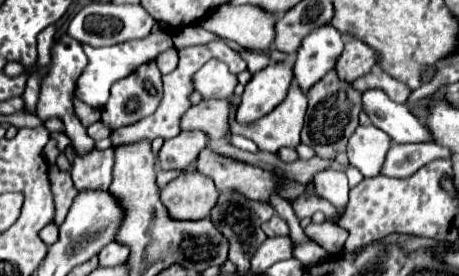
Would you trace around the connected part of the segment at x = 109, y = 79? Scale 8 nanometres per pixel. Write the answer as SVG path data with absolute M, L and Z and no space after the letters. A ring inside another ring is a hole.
M166 30L162 32L152 32L150 36L140 40L132 40L132 42L122 42L116 46L104 46L104 48L94 48L88 44L82 44L86 56L88 56L88 66L84 68L82 76L78 78L78 86L76 86L76 98L80 98L82 102L86 102L92 108L104 108L108 94L110 94L110 86L114 84L114 80L120 80L122 76L128 76L130 72L134 72L134 68L138 68L142 62L156 58L162 50L172 46L172 38Z

